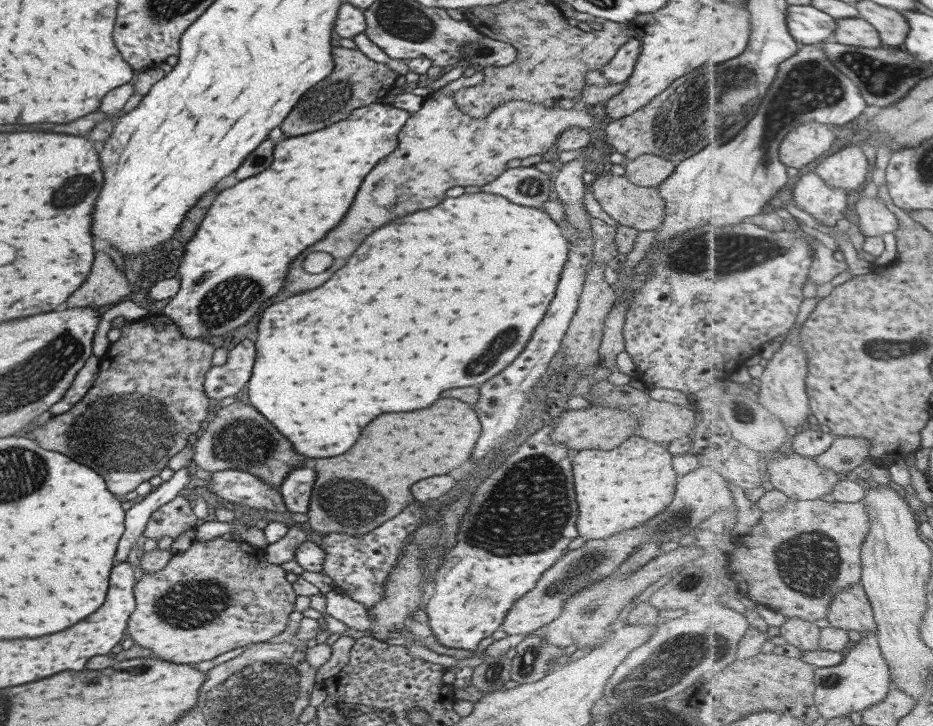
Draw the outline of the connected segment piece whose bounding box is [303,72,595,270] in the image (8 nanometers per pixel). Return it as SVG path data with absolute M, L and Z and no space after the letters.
M470 72L468 77L452 80L425 96L419 109L411 113L401 127L397 135L396 149L379 160L373 170L363 178L359 192L355 194L351 208L343 216L343 220L327 236L323 236L323 240L303 250L303 256L309 252L327 254L329 246L329 254L333 258L329 270L337 270L363 242L361 238L365 238L375 228L387 224L395 216L439 204L443 200L443 192L448 188L483 186L501 174L509 160L544 154L560 132L569 128L586 131L595 120L593 113L589 114L582 109L562 109L557 105L545 109L541 103L513 98L495 106L484 118L471 117L455 104L453 96L475 87L482 80L482 72Z

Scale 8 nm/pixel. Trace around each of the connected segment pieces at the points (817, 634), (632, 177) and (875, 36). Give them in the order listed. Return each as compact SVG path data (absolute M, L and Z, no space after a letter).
M787 617L779 627L779 635L801 653L820 648L822 628L801 617Z
M642 154L626 162L624 175L635 186L657 187L673 172L675 166L673 159Z
M861 16L838 19L837 23L838 30L833 36L837 43L863 48L879 48L883 44L878 28Z

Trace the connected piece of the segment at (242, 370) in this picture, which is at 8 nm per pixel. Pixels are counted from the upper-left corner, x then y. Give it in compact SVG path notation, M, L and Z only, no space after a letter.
M249 340L239 342L226 351L226 361L219 366L211 365L202 382L204 393L216 401L237 394L249 380L253 364L253 344Z

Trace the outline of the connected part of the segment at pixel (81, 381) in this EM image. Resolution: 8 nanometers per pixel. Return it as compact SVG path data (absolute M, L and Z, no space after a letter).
M91 354L71 379L69 388L63 393L62 399L50 406L48 412L51 416L68 412L73 405L82 400L91 388L93 380L97 378L97 373L98 358Z

